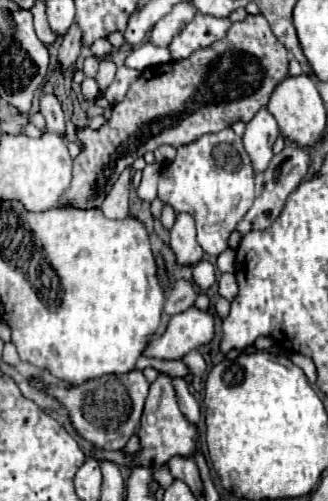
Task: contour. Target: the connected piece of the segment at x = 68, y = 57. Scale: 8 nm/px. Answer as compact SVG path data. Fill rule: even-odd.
M73 24L69 32L63 36L63 42L59 46L57 62L61 66L61 72L65 72L71 64L75 64L75 60L79 58L79 52L81 52L81 30L77 28L77 24Z

